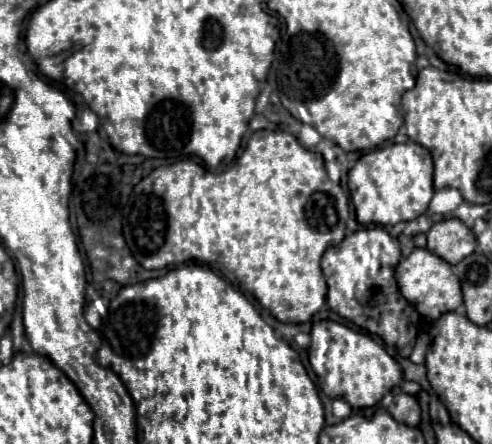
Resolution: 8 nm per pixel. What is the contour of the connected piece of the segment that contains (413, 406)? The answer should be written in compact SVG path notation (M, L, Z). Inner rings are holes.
M398 394L394 398L394 406L390 408L392 418L396 422L404 422L406 426L418 426L420 424L420 406L416 396L410 394Z

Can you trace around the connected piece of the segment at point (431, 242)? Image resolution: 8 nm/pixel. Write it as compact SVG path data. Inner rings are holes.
M448 218L428 230L428 250L448 264L458 264L476 248L474 232L458 218Z

